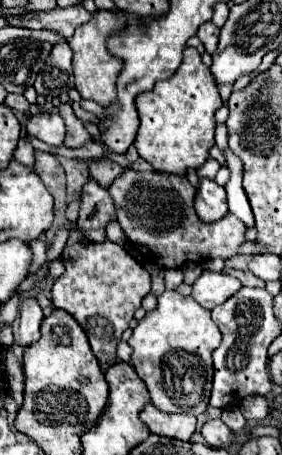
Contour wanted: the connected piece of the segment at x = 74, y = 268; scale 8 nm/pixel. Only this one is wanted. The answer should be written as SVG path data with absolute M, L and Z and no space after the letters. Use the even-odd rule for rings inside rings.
M110 240L100 244L90 242L88 246L70 244L70 250L72 252L62 252L62 262L66 266L66 272L52 286L52 304L72 314L78 320L78 324L84 328L94 356L102 364L112 364L116 362L116 346L122 338L122 332L130 326L130 320L134 318L134 312L140 308L142 298L150 292L150 274L122 246Z

